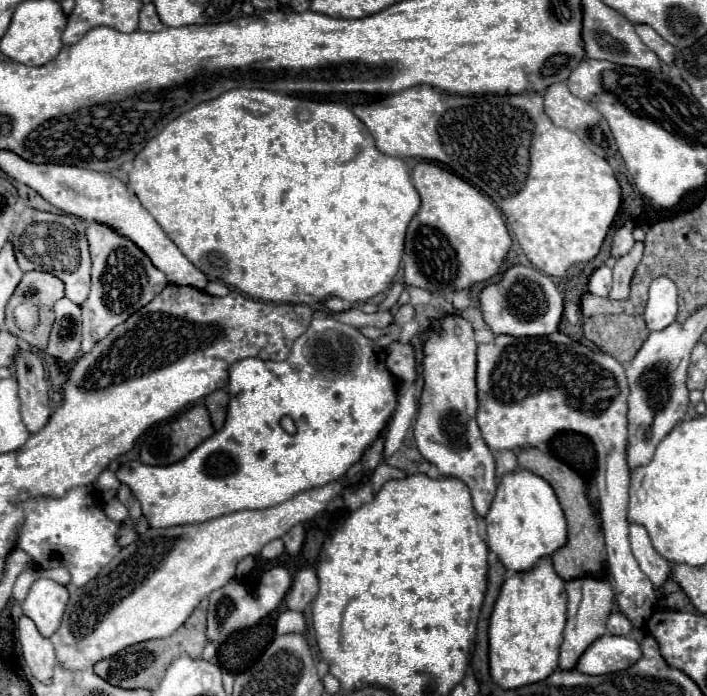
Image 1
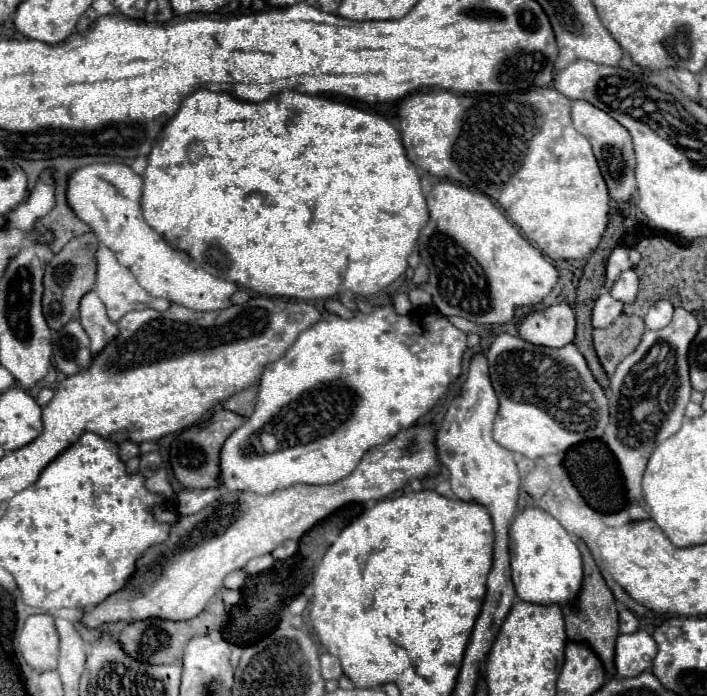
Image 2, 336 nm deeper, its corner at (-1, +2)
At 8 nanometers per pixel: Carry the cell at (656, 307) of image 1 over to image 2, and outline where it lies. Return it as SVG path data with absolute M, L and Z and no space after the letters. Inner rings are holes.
M660 299L660 301L656 301L656 303L650 307L648 315L644 317L644 323L646 323L648 329L658 331L658 329L666 327L666 325L672 321L672 313L674 313L674 307L670 305L670 301Z

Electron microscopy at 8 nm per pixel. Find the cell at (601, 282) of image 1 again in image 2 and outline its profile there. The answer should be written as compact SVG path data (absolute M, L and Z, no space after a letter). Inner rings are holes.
M628 269L620 275L620 279L616 281L616 287L610 291L610 295L626 305L634 303L638 293L638 275L634 273L634 269Z

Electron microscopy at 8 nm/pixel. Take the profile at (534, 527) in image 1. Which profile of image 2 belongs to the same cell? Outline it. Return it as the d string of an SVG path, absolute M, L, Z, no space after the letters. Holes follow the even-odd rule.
M528 507L510 525L510 559L516 593L526 603L572 605L582 587L582 557L570 533L546 511Z

